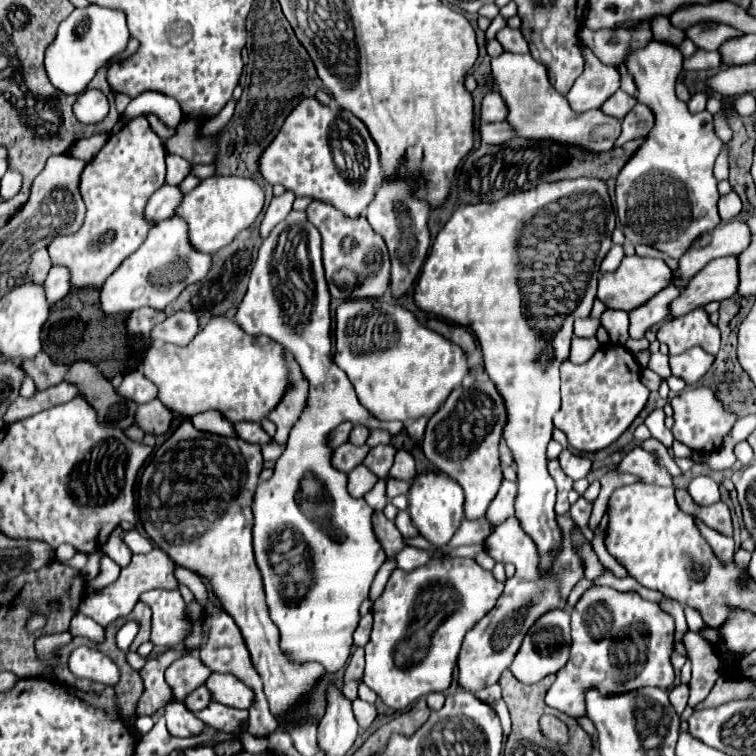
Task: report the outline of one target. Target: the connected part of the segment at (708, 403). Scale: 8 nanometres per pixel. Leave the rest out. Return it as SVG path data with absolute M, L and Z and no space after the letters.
M689 388L679 392L673 400L673 436L675 440L687 444L693 450L705 450L705 452L713 452L721 446L723 436L733 428L735 418L729 412L723 412L723 408L719 408L719 400L715 400L715 394L709 388Z

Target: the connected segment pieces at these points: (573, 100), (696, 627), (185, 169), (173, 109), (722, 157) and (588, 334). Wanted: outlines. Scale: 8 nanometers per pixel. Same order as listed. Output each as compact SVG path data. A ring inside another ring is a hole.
M585 48L585 56L587 56L587 68L575 80L573 88L565 96L575 112L587 112L599 108L621 86L621 74L615 66L599 62L599 58L591 54L589 48Z
M685 608L685 618L687 618L687 626L689 626L689 630L693 630L693 632L701 632L701 630L705 630L707 628L707 624L703 622L703 618L701 618L701 614L695 610L695 608Z
M167 154L167 176L165 176L165 182L181 182L187 174L189 174L189 162L175 156L175 154Z
M143 92L143 96L137 96L129 102L123 120L129 122L137 116L157 116L167 128L175 128L181 122L181 108L175 100L169 96L163 96L161 92Z
M722 148L714 164L714 176L717 181L728 179L729 164L728 164L728 152L726 148Z
M599 318L575 320L575 336L579 336L579 338L595 338L599 326L601 326Z

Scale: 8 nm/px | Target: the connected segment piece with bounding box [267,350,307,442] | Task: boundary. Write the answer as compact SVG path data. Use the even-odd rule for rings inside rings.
M285 350L285 362L291 378L291 388L283 394L281 402L267 414L267 418L277 426L275 440L287 442L289 430L295 426L295 422L301 418L305 406L307 406L307 378L303 376L299 364L295 362L293 354Z

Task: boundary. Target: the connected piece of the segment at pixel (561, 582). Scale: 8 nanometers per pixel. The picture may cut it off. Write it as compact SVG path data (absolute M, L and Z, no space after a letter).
M511 516L503 524L493 526L493 532L487 536L485 548L487 548L489 556L499 562L515 564L517 572L513 578L505 580L505 590L499 596L495 608L491 612L487 612L471 628L471 632L465 634L465 640L463 640L463 646L459 652L459 660L457 660L459 688L463 688L467 692L477 692L477 690L483 690L483 688L495 684L499 680L501 672L513 662L513 656L519 650L519 644L521 644L527 628L531 628L531 624L539 616L543 616L543 612L549 612L551 608L565 608L567 592L577 584L577 580L583 578L583 564L569 542L569 530L573 528L573 520L571 520L571 516L559 516L557 520L561 524L561 530L565 532L565 542L555 558L555 564L553 564L555 574L553 576L547 576L545 572L539 570L537 548L533 544L533 540L523 532L517 518Z

